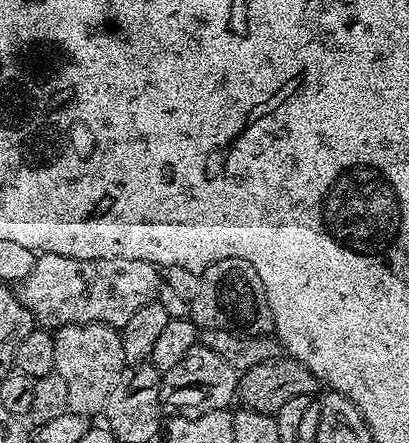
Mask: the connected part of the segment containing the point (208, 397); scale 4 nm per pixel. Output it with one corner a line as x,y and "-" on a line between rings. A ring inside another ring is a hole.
195,347
187,350
187,358
179,366
163,373
161,378
161,411
166,417
199,418
203,414
224,412
239,392
239,373
211,350

